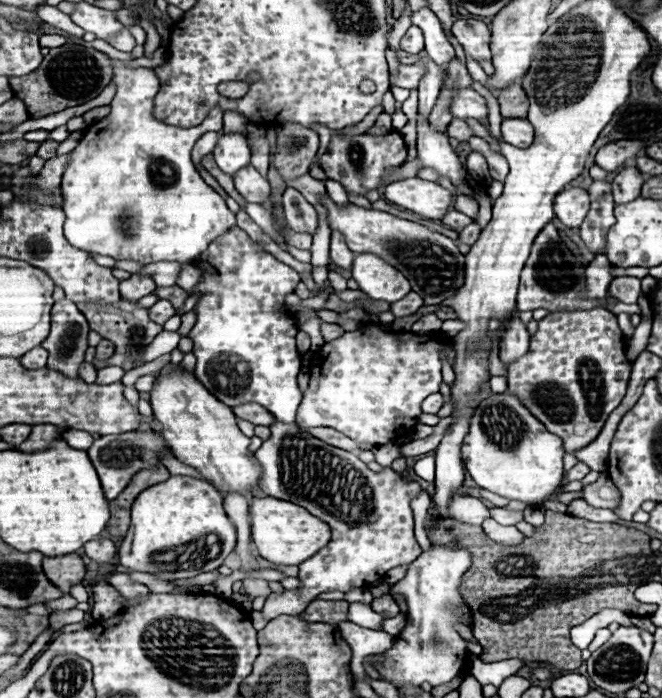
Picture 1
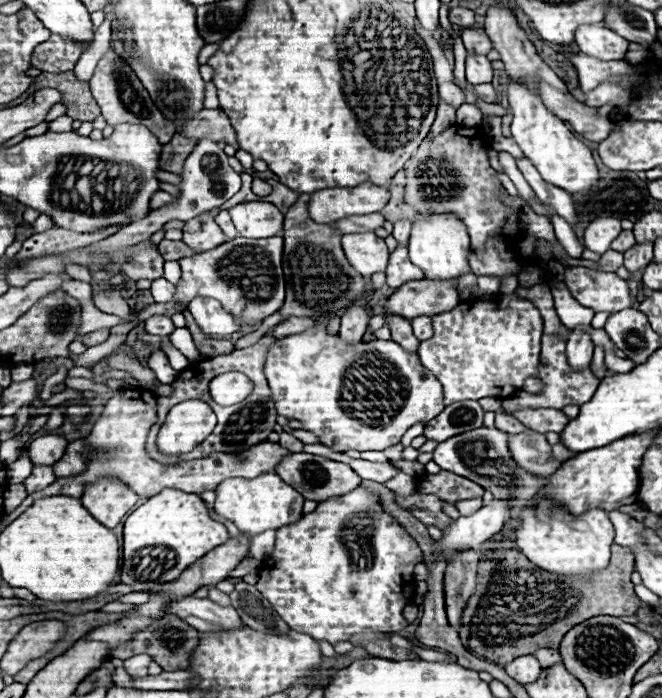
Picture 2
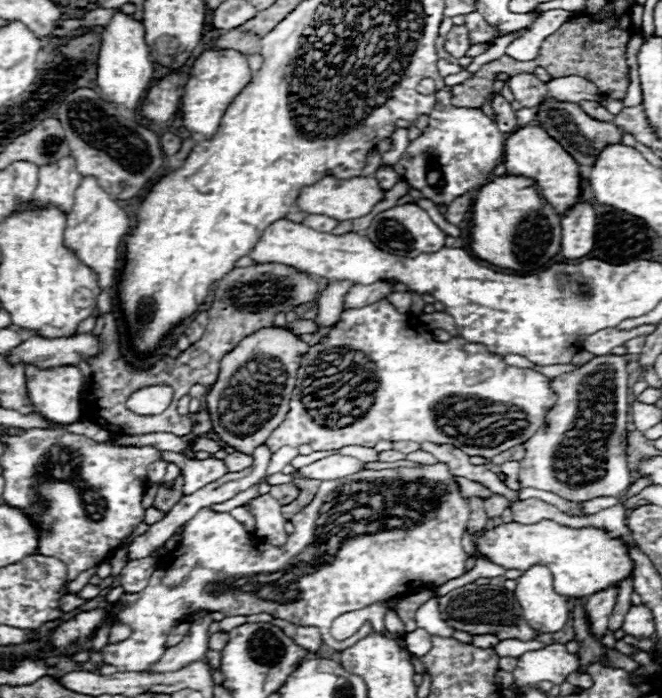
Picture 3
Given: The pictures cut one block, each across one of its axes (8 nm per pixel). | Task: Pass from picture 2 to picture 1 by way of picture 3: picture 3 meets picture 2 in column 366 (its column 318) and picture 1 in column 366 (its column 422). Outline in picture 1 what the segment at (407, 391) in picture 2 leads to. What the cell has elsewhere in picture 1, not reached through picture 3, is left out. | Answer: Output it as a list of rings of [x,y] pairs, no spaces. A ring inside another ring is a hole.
[[[374,326],[374,328],[360,328],[354,332],[346,332],[342,338],[326,342],[318,352],[320,356],[316,356],[314,364],[310,366],[310,386],[304,392],[296,422],[302,428],[328,426],[346,434],[356,442],[368,442],[368,444],[386,444],[396,436],[400,436],[402,432],[412,430],[418,424],[418,416],[422,414],[420,406],[424,398],[440,390],[442,354],[446,354],[448,360],[456,356],[454,344],[446,342],[452,338],[442,332],[426,334],[426,338],[432,338],[428,342],[414,338],[416,336],[412,332],[390,334],[384,332],[380,326]]]

